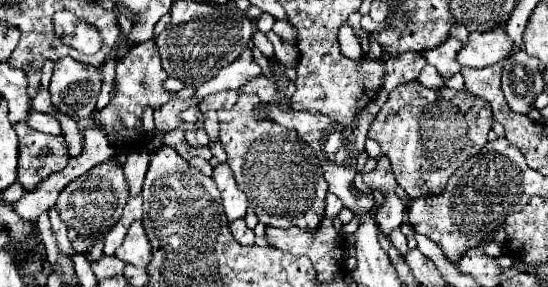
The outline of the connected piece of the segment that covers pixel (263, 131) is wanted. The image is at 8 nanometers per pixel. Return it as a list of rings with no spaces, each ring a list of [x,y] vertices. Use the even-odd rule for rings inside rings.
[[[239,95],[239,101],[229,111],[219,111],[219,139],[227,153],[227,165],[231,167],[237,187],[247,195],[249,205],[253,207],[255,215],[261,223],[273,225],[273,227],[301,227],[301,229],[315,229],[323,217],[325,211],[325,195],[327,195],[327,181],[323,179],[323,173],[319,171],[319,161],[315,159],[315,153],[303,139],[297,137],[295,131],[289,131],[273,121],[257,119],[251,111],[253,107],[261,103],[257,95]]]

